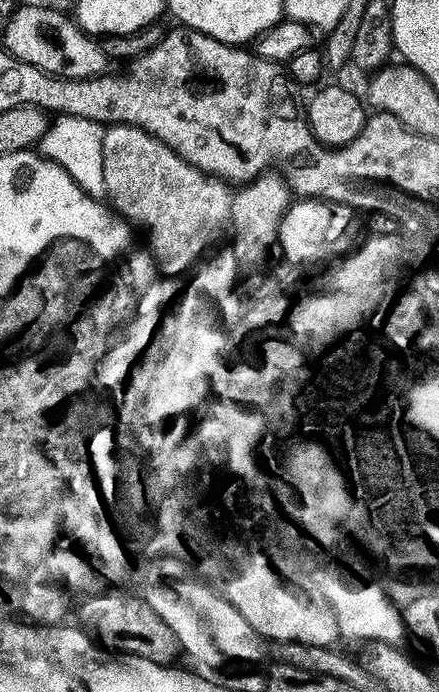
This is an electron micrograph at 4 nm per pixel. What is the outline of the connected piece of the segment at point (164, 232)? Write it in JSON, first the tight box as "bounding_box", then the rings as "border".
{"bounding_box":[100,124,232,277],"border":[[[113,124],[105,127],[100,137],[100,146],[104,196],[112,211],[127,221],[142,240],[144,235],[146,251],[156,261],[157,268],[165,277],[180,276],[188,271],[191,273],[201,263],[200,255],[204,252],[204,244],[211,240],[220,227],[228,224],[232,205],[229,185],[190,166],[190,162],[186,162],[177,152],[170,150],[170,146],[166,146],[158,138],[154,138],[149,132],[143,132],[133,124]]]}

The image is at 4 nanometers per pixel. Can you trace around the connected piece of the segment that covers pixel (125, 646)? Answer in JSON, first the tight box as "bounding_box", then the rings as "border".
{"bounding_box":[74,590,182,666],"border":[[[124,590],[104,591],[108,592],[97,591],[92,594],[97,596],[92,596],[81,604],[79,601],[74,612],[75,623],[83,628],[100,647],[107,648],[109,652],[146,658],[150,662],[169,666],[179,661],[176,659],[181,659],[182,649],[178,634],[174,634],[174,630],[166,626],[166,621],[160,615],[150,610],[147,599],[143,595],[135,596],[132,592],[120,592]]]}

